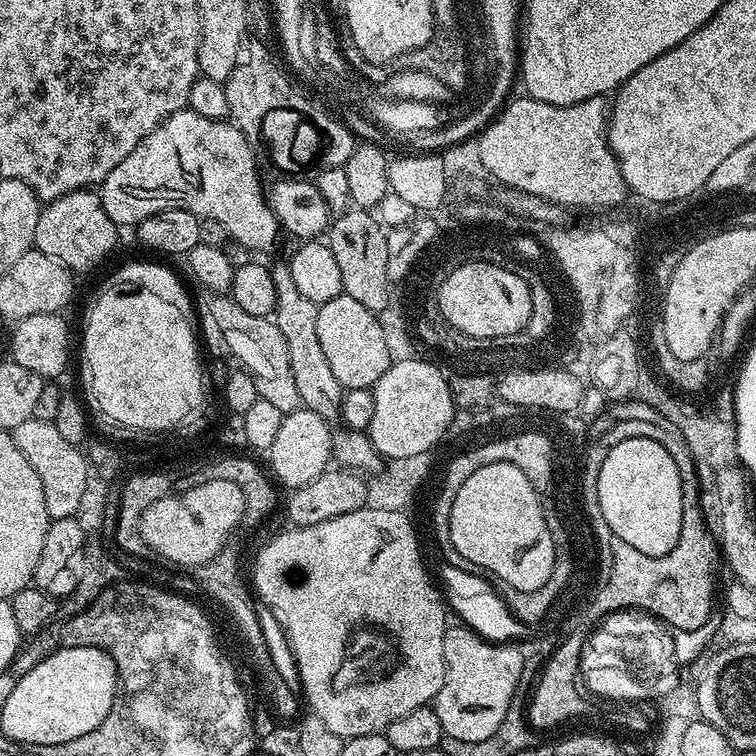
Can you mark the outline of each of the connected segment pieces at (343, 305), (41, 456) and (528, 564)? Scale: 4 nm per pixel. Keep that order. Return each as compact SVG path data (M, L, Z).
M341 294L330 302L319 305L318 314L318 338L322 342L322 350L326 354L326 358L330 361L330 367L334 369L334 378L338 378L338 382L346 390L349 388L372 388L378 382L378 378L382 378L382 374L386 374L390 363L386 348L386 341L383 337L382 326L380 325L377 313L362 306L360 302L356 302L354 298Z
M31 419L18 422L18 426L12 428L10 435L14 446L18 446L18 450L28 459L42 482L42 494L49 521L76 516L88 495L89 457L84 452L80 453L81 449L77 445L66 442L66 439L59 434L58 426L50 421Z
M494 462L474 470L462 482L450 510L450 539L454 549L469 565L485 568L489 577L510 582L518 590L536 591L546 586L555 566L555 548L543 517L545 505L540 500L541 493L518 466Z

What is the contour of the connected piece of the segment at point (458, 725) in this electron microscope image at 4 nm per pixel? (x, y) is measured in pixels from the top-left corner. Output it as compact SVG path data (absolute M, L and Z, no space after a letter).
M467 626L459 627L449 627L444 633L444 685L436 695L434 707L438 714L438 722L442 722L442 730L446 736L465 742L480 743L490 738L506 717L511 695L521 683L520 675L526 671L524 652L507 643L491 643Z

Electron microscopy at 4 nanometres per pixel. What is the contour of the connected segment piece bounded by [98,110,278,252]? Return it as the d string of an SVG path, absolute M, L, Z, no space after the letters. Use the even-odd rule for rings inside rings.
M191 110L176 112L110 170L98 195L106 214L118 226L135 226L167 208L181 208L201 220L222 222L229 237L242 247L268 252L276 244L278 223L265 185L260 185L256 151L227 119L211 120Z

